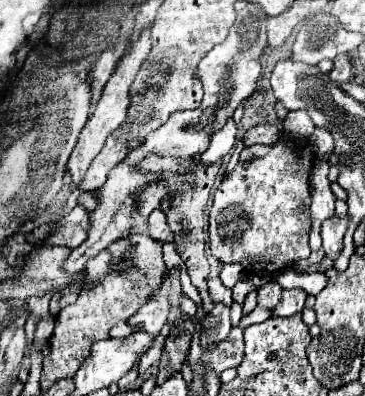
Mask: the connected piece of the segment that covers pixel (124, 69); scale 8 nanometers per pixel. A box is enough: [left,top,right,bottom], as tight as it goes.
[69,30,151,190]

